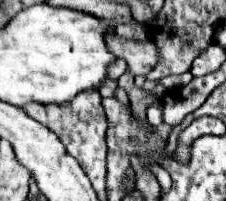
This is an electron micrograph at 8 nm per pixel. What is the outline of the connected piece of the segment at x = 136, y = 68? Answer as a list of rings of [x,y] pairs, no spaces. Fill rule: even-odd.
[[[107,34],[107,48],[117,56],[123,58],[131,70],[131,74],[149,74],[151,68],[157,64],[157,48],[151,40],[137,42],[119,38],[117,34]]]

